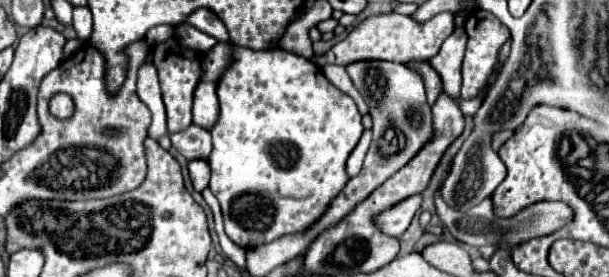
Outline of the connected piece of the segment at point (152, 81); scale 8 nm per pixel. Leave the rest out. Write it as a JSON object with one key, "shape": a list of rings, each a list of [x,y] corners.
{"shape":[[[146,59],[138,69],[138,97],[152,113],[152,123],[150,123],[150,129],[148,129],[148,137],[158,141],[160,137],[168,135],[166,107],[164,107],[162,93],[160,93],[158,73],[156,73],[156,67],[152,65],[150,59]]]}

